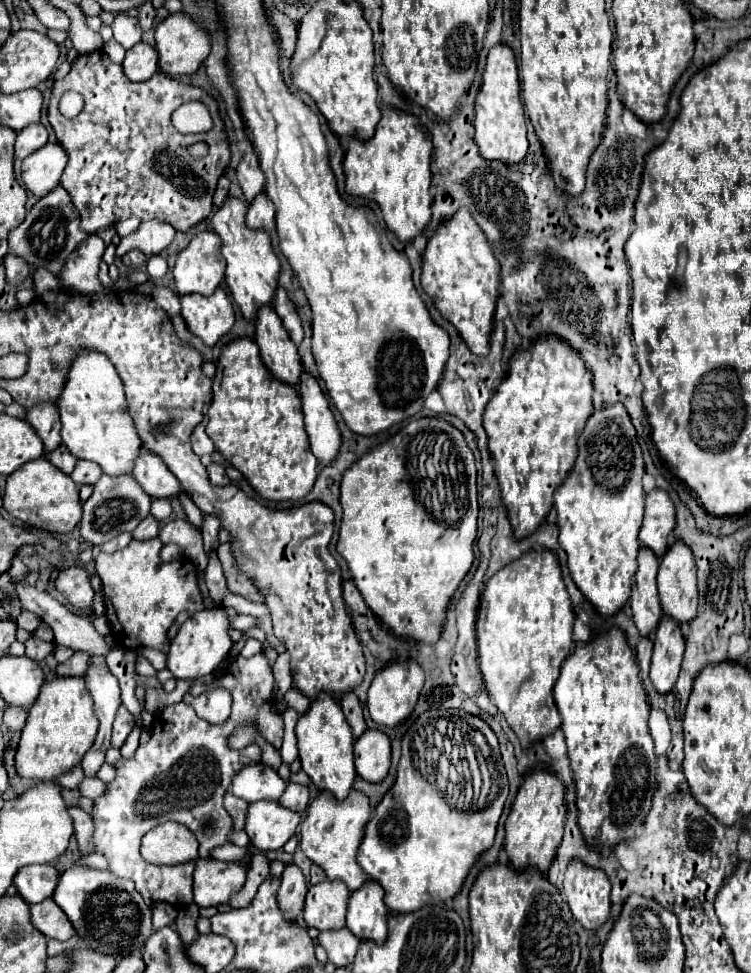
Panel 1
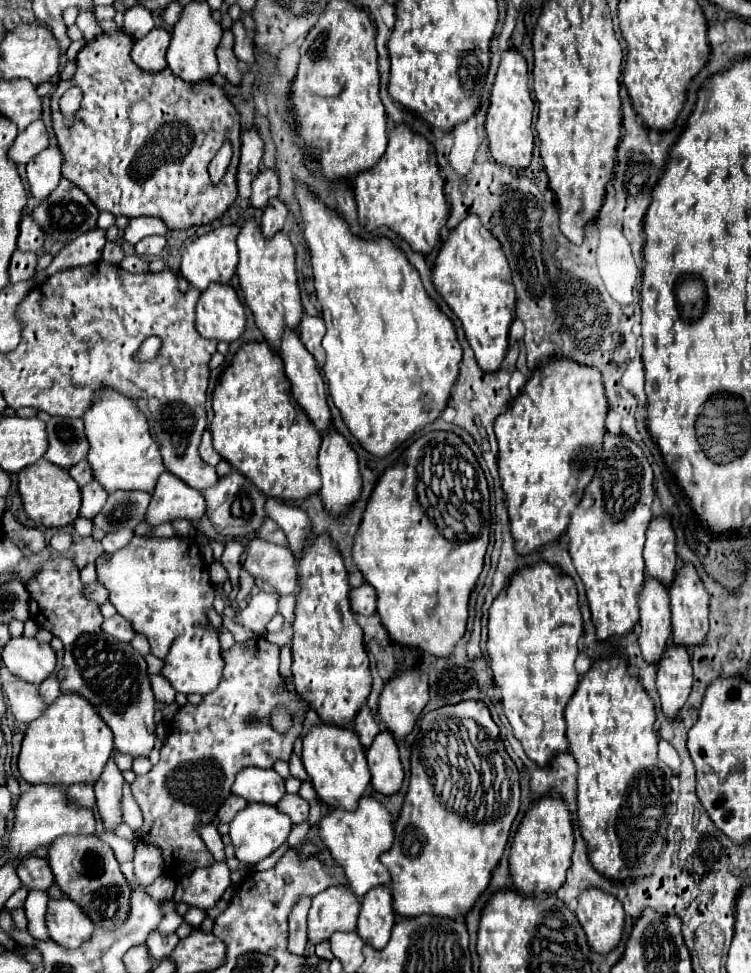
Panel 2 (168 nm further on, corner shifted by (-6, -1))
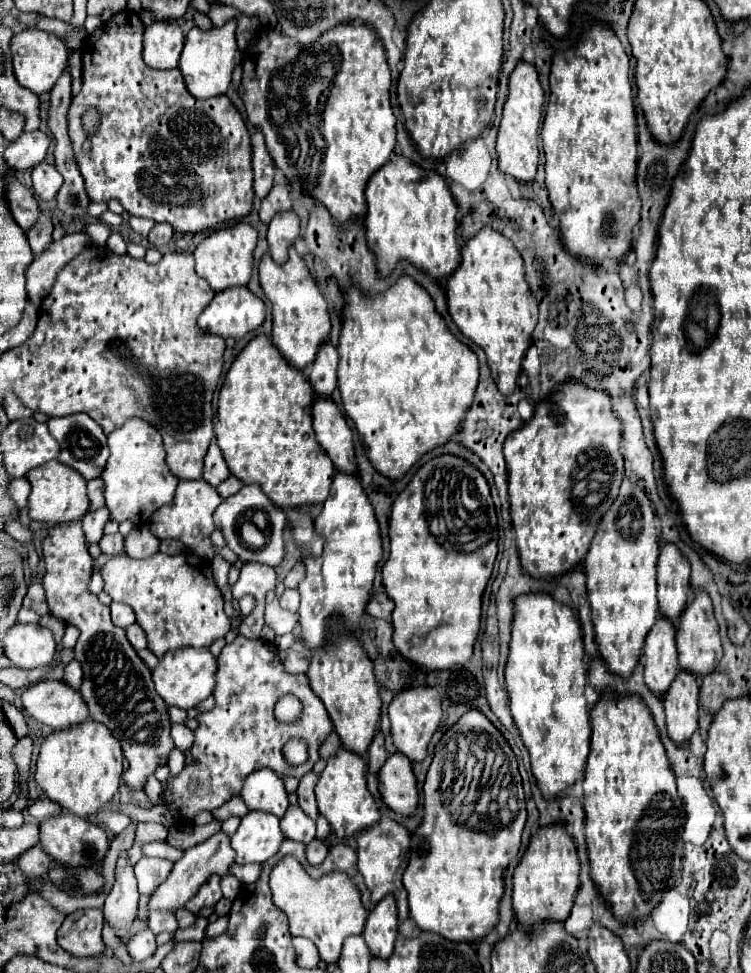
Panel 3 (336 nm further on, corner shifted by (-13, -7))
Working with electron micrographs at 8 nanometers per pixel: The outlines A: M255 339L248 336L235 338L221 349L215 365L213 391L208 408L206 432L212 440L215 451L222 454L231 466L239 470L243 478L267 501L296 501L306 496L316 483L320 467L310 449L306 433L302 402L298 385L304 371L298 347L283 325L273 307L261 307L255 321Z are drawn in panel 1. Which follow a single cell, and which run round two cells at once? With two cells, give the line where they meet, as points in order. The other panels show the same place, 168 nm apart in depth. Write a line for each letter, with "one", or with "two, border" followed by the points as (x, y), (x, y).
A: two, border (255, 339), (263, 365), (275, 377), (297, 388)

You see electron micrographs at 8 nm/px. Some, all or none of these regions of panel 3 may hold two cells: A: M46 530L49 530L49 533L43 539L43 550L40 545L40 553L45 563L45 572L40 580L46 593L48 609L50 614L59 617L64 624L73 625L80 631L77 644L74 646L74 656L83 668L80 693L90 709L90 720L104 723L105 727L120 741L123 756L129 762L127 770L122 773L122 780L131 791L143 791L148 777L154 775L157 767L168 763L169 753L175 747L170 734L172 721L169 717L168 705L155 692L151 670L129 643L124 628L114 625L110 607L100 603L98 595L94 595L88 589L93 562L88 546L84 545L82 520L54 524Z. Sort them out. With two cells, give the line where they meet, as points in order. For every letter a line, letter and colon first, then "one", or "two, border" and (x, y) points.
A: one

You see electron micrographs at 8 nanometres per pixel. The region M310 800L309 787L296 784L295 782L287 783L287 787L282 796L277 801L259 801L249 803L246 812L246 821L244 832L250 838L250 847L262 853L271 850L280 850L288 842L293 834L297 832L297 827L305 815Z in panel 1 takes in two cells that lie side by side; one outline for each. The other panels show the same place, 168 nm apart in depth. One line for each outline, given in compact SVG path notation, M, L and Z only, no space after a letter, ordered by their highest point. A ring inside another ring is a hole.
M295 782L287 783L287 787L282 796L277 800L282 807L292 810L294 813L305 815L310 800L309 787L296 784Z
M259 801L249 803L243 831L248 834L253 850L267 853L282 849L301 821L301 814L280 806L277 801Z

